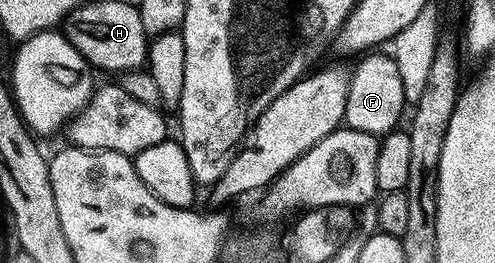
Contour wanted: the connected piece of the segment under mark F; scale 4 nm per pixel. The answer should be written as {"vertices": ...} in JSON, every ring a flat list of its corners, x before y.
{"vertices":[[372,50,361,55,355,61,356,69,351,69,348,77,348,93,346,94,346,110,344,124,347,127,365,132,377,138,383,138,397,127,396,124,406,112,406,101,403,94,402,81,391,55,384,56,380,50]]}

